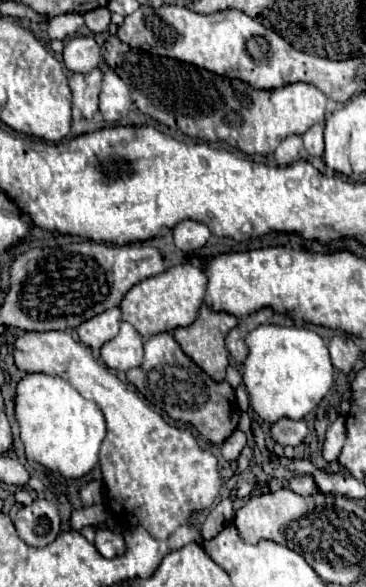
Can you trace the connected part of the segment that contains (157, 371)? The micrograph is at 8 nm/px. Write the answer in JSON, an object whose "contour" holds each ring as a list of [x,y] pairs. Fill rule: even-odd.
{"contour":[[[170,332],[154,334],[144,342],[144,362],[138,368],[130,368],[126,378],[146,396],[150,404],[162,408],[174,420],[192,424],[214,444],[222,444],[238,426],[240,410],[232,386],[226,380],[214,382],[182,352],[180,344]]]}

